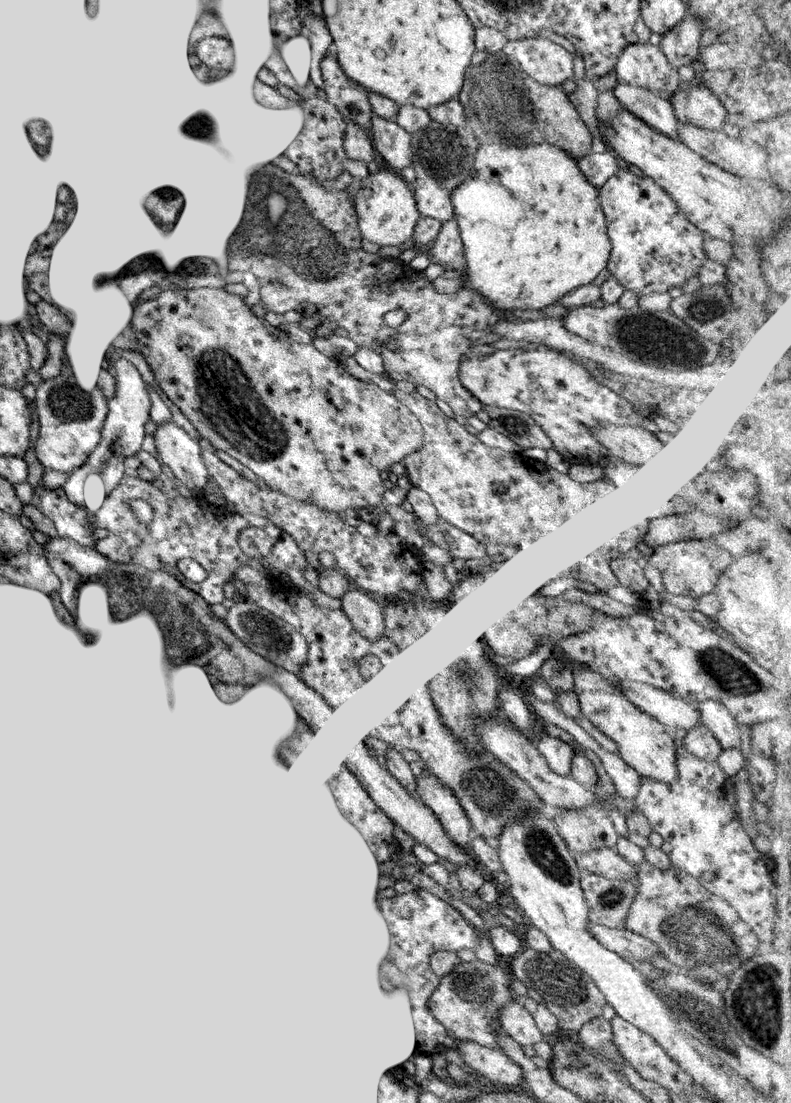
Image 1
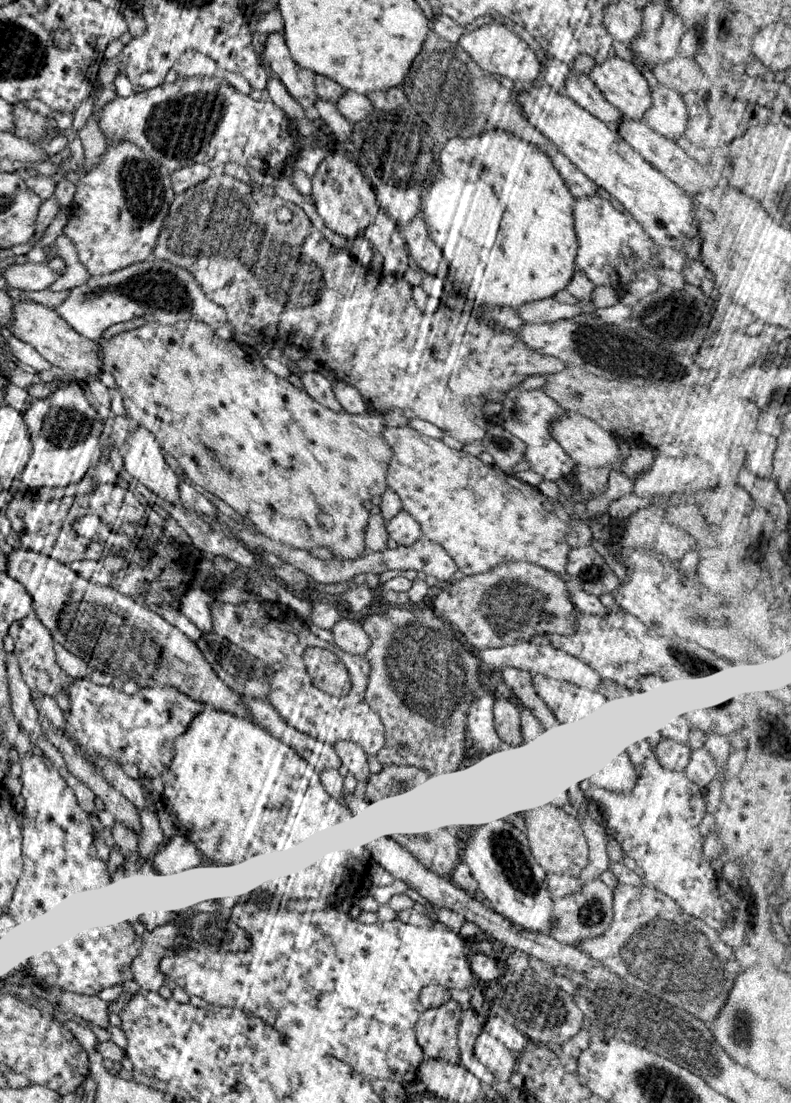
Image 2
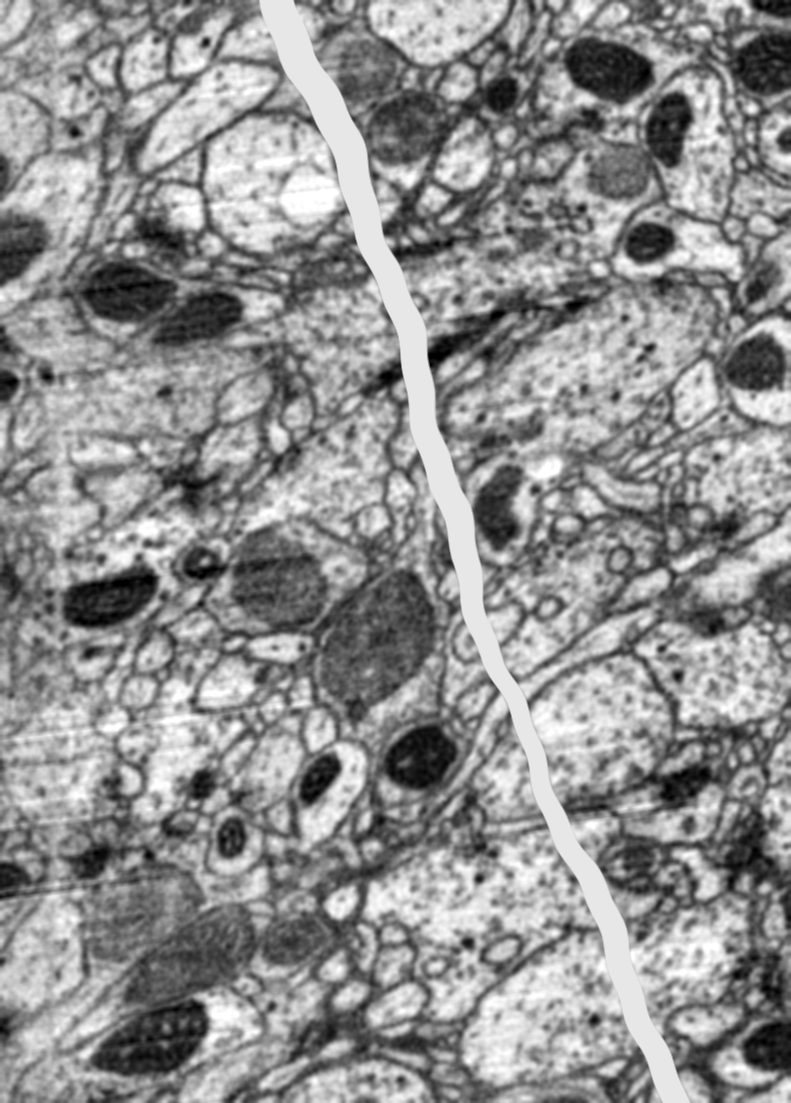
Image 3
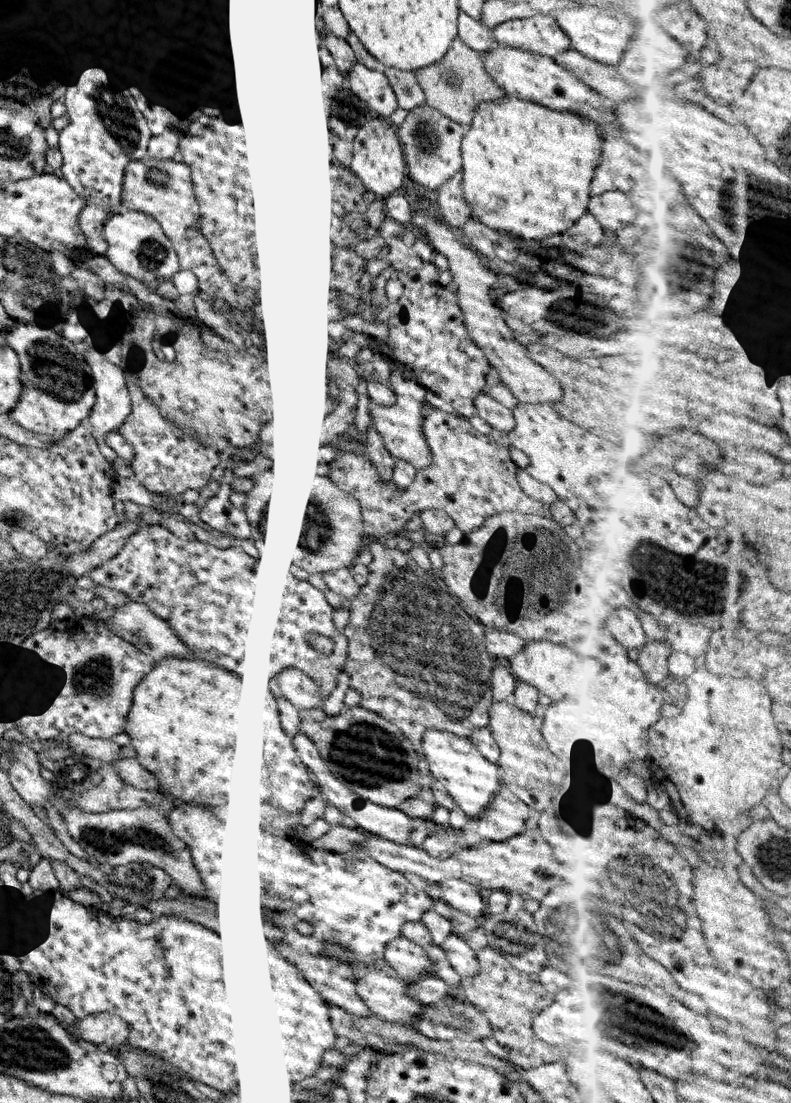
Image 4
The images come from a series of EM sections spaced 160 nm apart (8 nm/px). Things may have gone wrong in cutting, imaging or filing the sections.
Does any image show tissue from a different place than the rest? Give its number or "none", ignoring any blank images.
none

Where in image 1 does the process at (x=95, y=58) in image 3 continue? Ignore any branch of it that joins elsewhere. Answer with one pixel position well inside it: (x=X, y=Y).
(x=694, y=105)

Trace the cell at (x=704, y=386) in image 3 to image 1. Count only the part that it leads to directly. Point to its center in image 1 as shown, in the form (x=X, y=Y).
(x=182, y=456)

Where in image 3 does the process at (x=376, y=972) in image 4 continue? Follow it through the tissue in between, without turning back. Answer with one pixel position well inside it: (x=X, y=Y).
(x=405, y=1002)

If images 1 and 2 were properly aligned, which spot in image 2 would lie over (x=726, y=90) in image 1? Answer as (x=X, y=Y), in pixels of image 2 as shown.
(x=696, y=117)

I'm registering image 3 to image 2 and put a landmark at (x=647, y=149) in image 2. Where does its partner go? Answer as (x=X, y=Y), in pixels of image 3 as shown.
(x=126, y=125)

